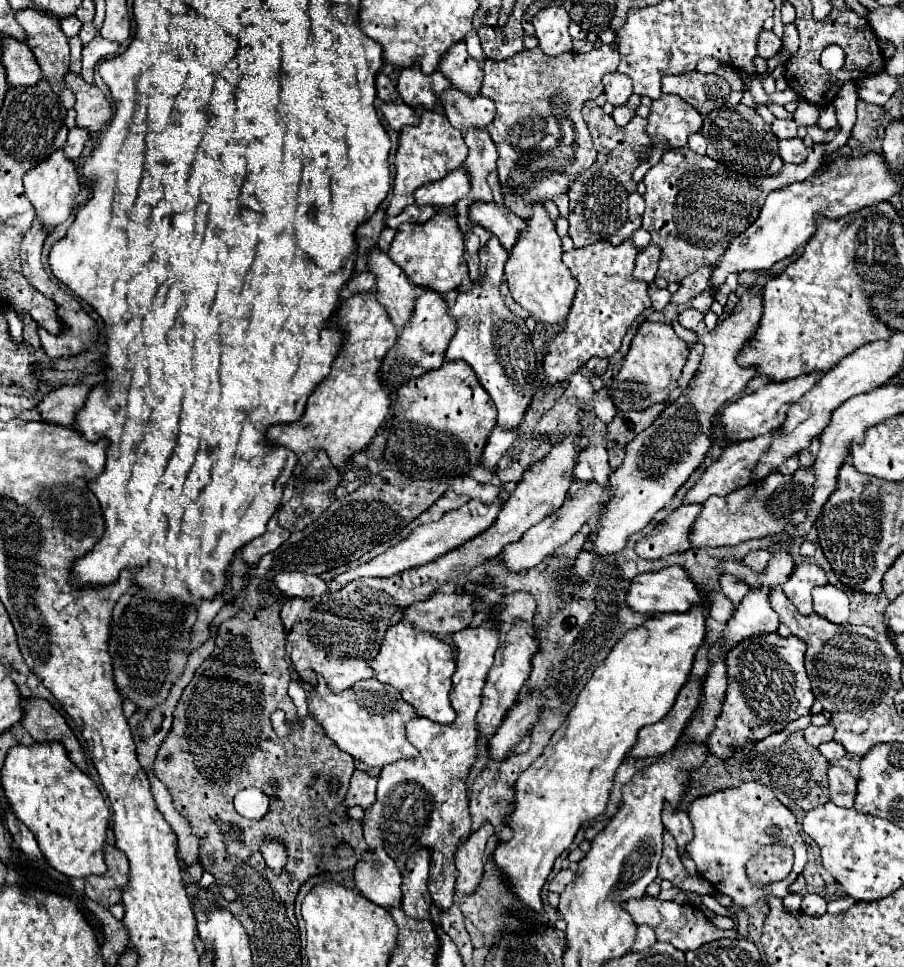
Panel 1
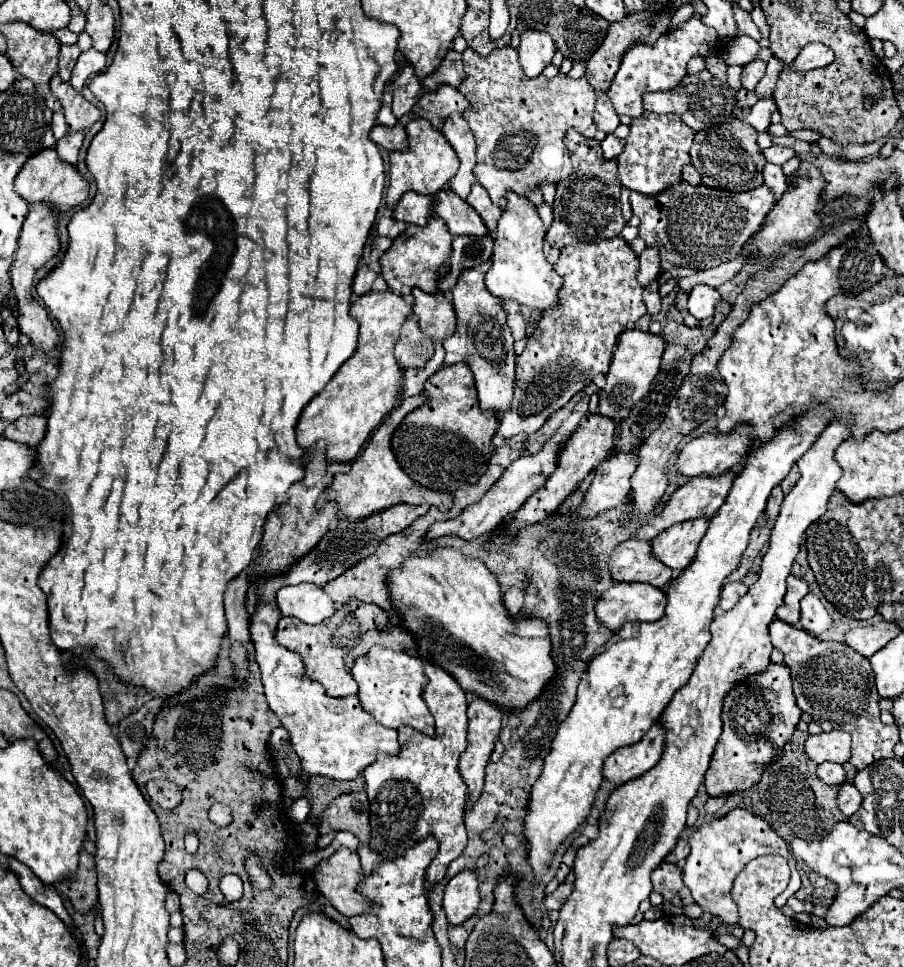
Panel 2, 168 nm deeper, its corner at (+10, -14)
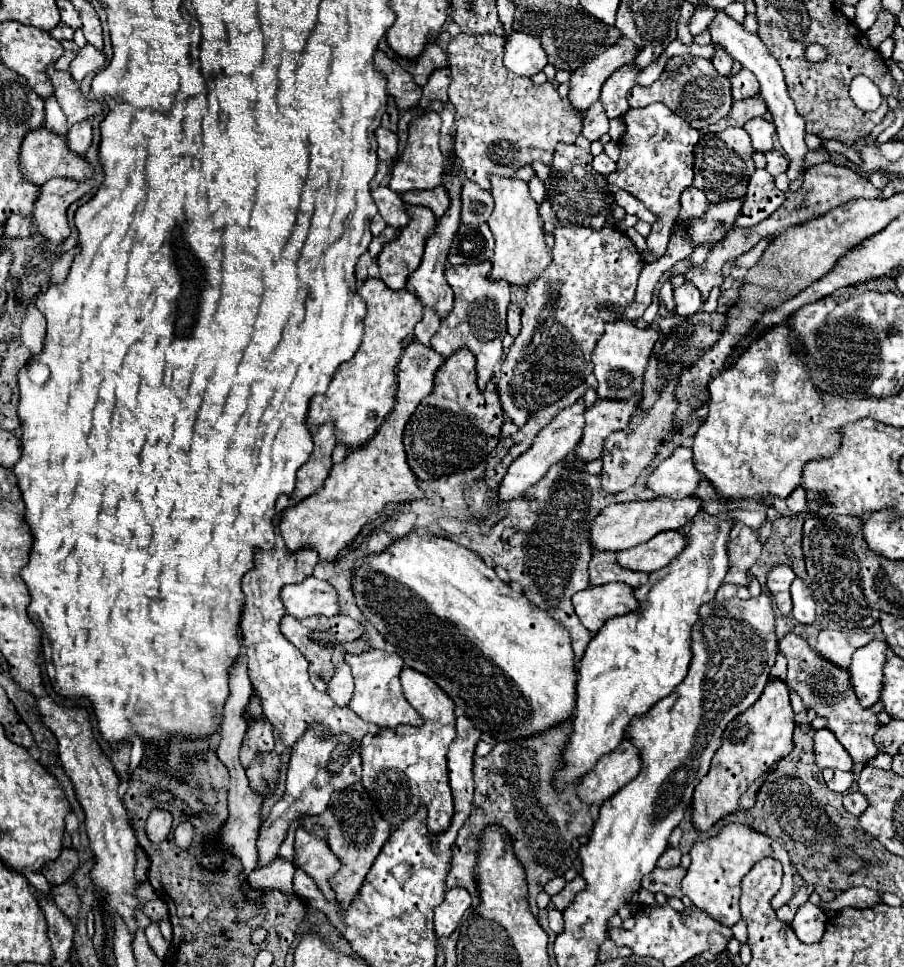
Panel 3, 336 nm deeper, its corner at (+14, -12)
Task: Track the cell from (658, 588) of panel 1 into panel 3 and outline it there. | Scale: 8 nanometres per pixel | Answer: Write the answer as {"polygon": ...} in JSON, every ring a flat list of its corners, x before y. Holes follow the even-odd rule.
{"polygon":[[605,584,587,588,577,592,571,602,583,626,593,634,597,634,597,630,605,624,607,618,627,614,637,608,633,588,625,584]]}

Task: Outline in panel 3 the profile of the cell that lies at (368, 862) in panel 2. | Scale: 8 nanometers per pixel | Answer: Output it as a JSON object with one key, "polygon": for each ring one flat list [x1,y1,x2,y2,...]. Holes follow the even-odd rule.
{"polygon":[[357,782,353,786,347,786,345,790,339,790,337,794,333,794,333,798,329,800,329,806,323,814,303,818,303,826,311,828,315,824,323,824,327,828,329,848,341,860,341,868,329,880,329,884,331,884,331,888,335,892,335,900,339,904,339,916,343,916,343,912,347,912,349,904,359,894,369,868,373,866,377,854,381,852,383,844,387,842,387,838,391,834,389,824,381,818,379,810,375,808,373,800,369,798,369,794,365,792,361,782]]}

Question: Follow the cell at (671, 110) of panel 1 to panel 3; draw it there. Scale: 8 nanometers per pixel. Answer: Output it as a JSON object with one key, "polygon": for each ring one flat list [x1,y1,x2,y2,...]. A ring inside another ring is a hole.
{"polygon":[[649,104,647,108,637,108,637,110,631,108,623,116,623,122,625,122,625,134,619,140,621,158,617,162,617,170,613,174,609,174,607,182,621,190,627,190,635,198,639,198,645,204,645,208,649,208,653,214,657,214,657,222,653,222,651,234,647,236,647,246,659,258,667,250,671,228,679,214,681,190,687,190,693,184,693,148,699,142,699,130,691,128,689,122,685,122,679,114,673,114,667,106,661,106,661,104]]}

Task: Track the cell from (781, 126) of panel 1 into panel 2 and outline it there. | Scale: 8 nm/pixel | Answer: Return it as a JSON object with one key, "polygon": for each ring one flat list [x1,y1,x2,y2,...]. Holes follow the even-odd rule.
{"polygon":[[773,144,771,148,765,148,763,154,765,154,767,162,773,162,773,164,781,164,783,166,791,156,795,156,795,150,793,148,787,148,787,146]]}

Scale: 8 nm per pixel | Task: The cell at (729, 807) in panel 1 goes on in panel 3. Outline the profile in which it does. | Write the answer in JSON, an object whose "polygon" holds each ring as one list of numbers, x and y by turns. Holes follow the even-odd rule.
{"polygon":[[729,824,717,836,693,844,689,856,691,856,691,866,687,870,687,876,683,878,683,894,699,910,709,914,713,920,721,922,723,926,731,928,741,920,741,914,739,914,741,880,757,864,757,860,761,860,761,858,775,858,783,864,783,884,771,900,773,910,779,910,781,906,785,906,791,900,793,892,795,892,793,890,795,888,793,886,793,870,791,870,791,860,787,856,787,850,781,848,769,836,751,830,749,826]]}

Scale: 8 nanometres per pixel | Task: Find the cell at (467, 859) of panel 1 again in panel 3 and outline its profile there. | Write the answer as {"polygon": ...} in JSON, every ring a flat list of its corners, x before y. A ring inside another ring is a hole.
{"polygon":[[451,888,445,894,445,900,441,906,435,908,433,924,435,924,435,934,441,936,451,936,455,928,459,926,463,914,471,906,471,896,463,888]]}

